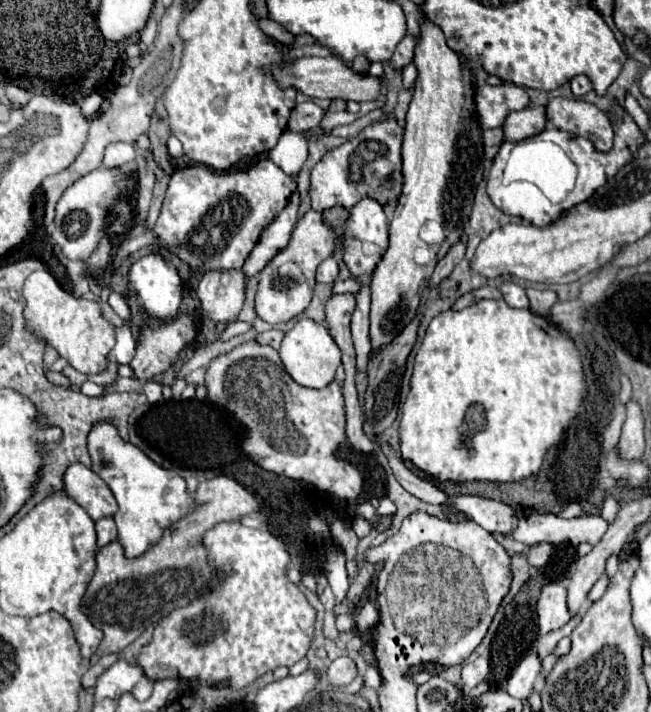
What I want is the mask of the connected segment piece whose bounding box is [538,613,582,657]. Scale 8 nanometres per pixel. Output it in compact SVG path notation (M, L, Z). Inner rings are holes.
M576 613L562 629L552 631L552 633L548 633L548 635L542 635L542 637L538 639L538 653L540 653L540 657L546 657L546 655L556 647L556 643L558 643L562 637L570 635L572 629L580 623L580 617L582 617L582 613Z

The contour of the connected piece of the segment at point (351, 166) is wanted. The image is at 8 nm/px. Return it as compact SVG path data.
M388 117L384 121L368 125L354 139L326 153L312 169L310 177L312 209L320 213L336 205L352 209L352 205L356 205L364 197L380 201L382 207L396 205L404 183L400 149L402 149L402 127L396 123L394 117Z

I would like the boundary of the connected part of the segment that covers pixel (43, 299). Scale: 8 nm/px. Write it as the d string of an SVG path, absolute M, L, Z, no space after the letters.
M46 269L34 271L26 279L24 299L24 317L28 321L28 327L38 337L44 337L74 369L78 369L80 373L100 373L102 369L106 369L106 355L114 347L114 325L104 321L96 301L74 299L54 281L54 277Z

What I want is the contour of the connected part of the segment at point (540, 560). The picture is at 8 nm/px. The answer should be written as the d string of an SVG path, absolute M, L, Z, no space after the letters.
M540 543L540 545L530 545L524 555L532 567L542 569L550 561L552 553L554 553L554 547L550 543Z

